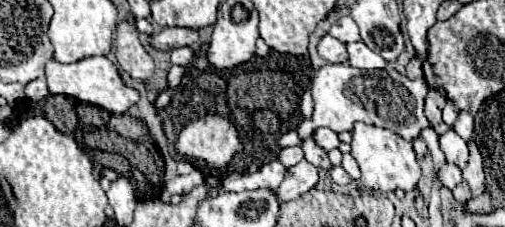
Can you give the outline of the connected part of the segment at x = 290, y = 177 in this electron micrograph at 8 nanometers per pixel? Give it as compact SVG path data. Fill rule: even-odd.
M300 160L296 166L288 168L282 184L274 190L278 202L296 200L300 194L312 190L318 182L318 168L306 160Z

